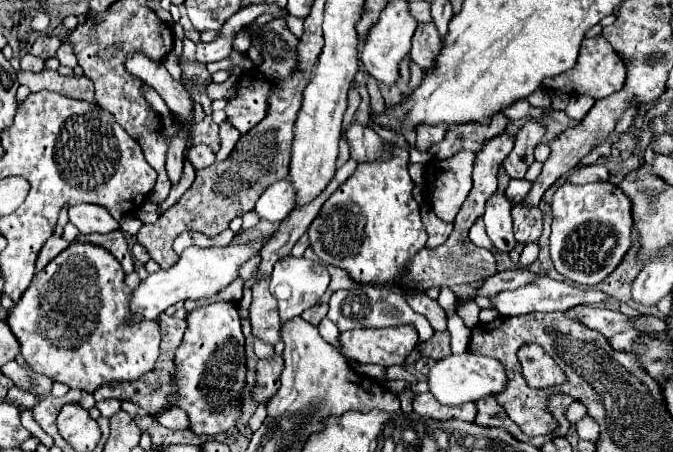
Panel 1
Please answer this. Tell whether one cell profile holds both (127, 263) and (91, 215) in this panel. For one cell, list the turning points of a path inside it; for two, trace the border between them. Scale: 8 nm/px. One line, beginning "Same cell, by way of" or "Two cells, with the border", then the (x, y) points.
Two cells, with the border (80, 235), (90, 235), (95, 233), (105, 234), (109, 231), (120, 229)

